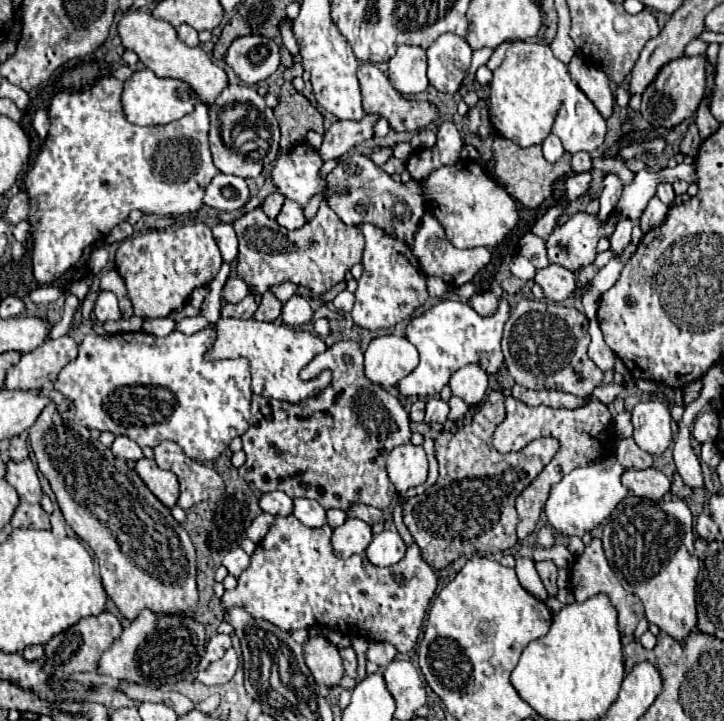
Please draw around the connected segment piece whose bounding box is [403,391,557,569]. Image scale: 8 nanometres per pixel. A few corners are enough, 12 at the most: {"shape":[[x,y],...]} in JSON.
{"shape":[[503,393],[435,439],[441,483],[403,505],[433,569],[517,543],[547,437],[501,455]]}

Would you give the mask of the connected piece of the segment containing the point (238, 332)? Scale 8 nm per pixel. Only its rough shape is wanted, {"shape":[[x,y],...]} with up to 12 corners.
{"shape":[[219,319],[207,359],[245,357],[253,393],[301,403],[331,371],[303,381],[327,349],[319,335]]}

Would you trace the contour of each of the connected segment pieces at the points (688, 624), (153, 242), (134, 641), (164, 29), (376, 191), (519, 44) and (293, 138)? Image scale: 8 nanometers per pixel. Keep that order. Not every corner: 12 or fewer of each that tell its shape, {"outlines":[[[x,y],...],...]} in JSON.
{"outlines":[[[627,495],[605,557],[645,617],[685,645],[697,629],[693,515]],[[205,223],[125,239],[133,313],[167,317],[221,263]],[[143,609],[99,675],[163,687],[205,649],[205,625]],[[147,11],[119,21],[125,49],[211,105],[227,73]],[[357,153],[329,177],[327,205],[407,245],[425,213],[417,181],[397,183]],[[515,41],[489,83],[497,133],[591,153],[601,113],[543,43]],[[283,83],[273,111],[281,149],[301,143],[309,129],[323,133],[323,115]]]}

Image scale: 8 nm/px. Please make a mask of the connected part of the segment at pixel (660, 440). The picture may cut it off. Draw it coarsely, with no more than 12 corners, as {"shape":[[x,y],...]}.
{"shape":[[659,399],[633,407],[635,443],[651,455],[671,445]]}

